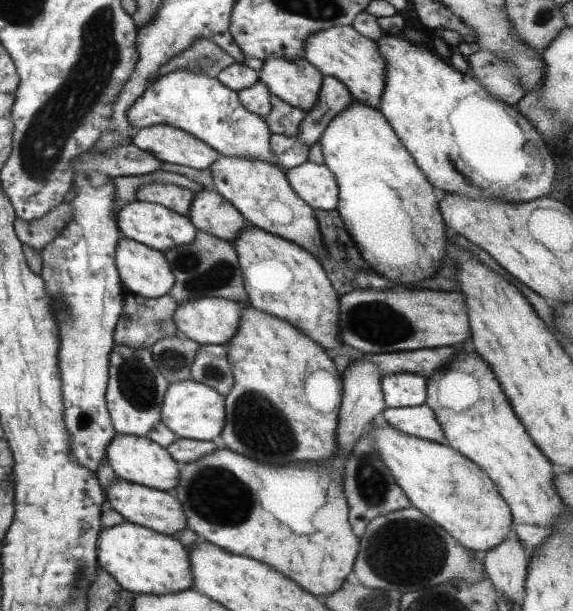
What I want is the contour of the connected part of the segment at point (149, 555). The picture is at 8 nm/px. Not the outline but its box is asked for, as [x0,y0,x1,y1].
[97,523,192,594]

